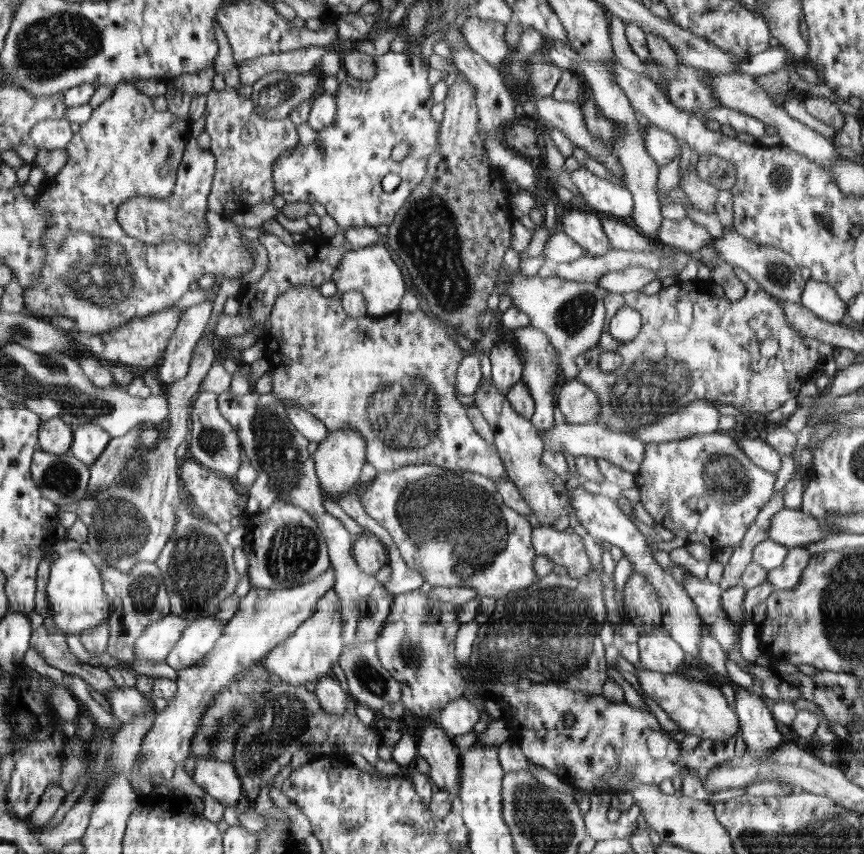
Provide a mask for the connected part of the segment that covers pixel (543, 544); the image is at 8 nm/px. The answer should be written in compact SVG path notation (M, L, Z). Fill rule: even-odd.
M533 526L533 547L538 555L553 560L555 566L567 568L570 578L584 578L592 570L582 537L576 533L554 530L548 526Z

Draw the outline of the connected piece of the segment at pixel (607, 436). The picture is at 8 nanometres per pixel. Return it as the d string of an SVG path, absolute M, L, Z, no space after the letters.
M600 422L586 423L586 424L553 424L552 428L541 436L545 444L544 450L552 450L554 452L567 452L575 457L580 455L593 456L595 459L604 458L620 466L622 470L630 472L633 475L638 472L640 463L644 458L644 442L634 439L629 434L620 434L614 432L610 428L606 428Z

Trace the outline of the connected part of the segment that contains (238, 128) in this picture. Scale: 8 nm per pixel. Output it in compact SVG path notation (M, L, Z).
M212 88L206 94L206 124L205 130L210 135L211 145L209 150L213 153L217 163L214 171L213 186L208 198L208 210L219 213L230 222L236 222L244 213L249 212L249 208L258 202L270 203L272 197L277 195L274 190L272 180L273 162L284 151L293 151L299 143L297 125L289 117L283 119L270 119L258 114L254 103L240 98L237 90L225 88L222 91Z

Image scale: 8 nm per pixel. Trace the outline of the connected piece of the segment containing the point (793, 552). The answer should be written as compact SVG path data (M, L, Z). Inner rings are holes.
M794 547L787 551L783 564L770 570L766 576L775 590L791 589L797 585L800 576L808 566L811 554L804 547Z

